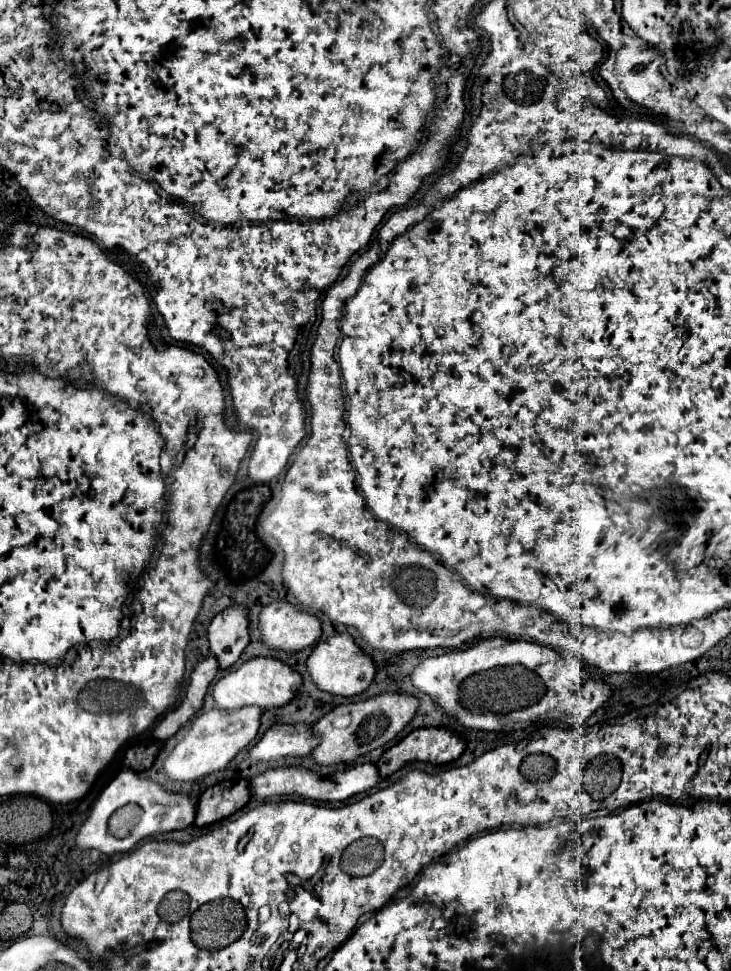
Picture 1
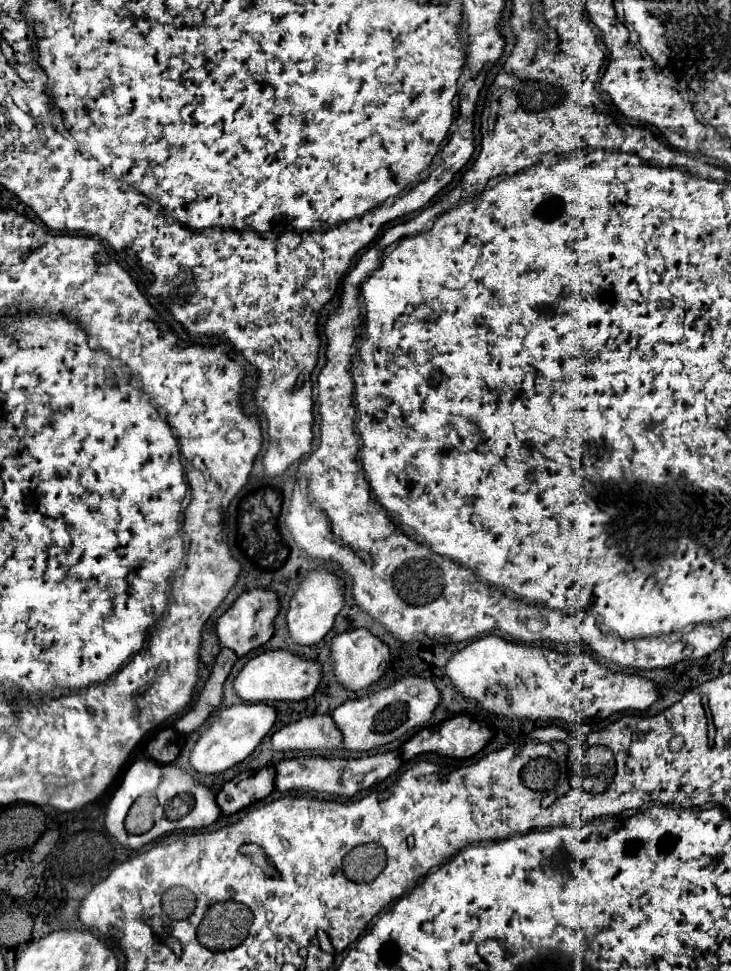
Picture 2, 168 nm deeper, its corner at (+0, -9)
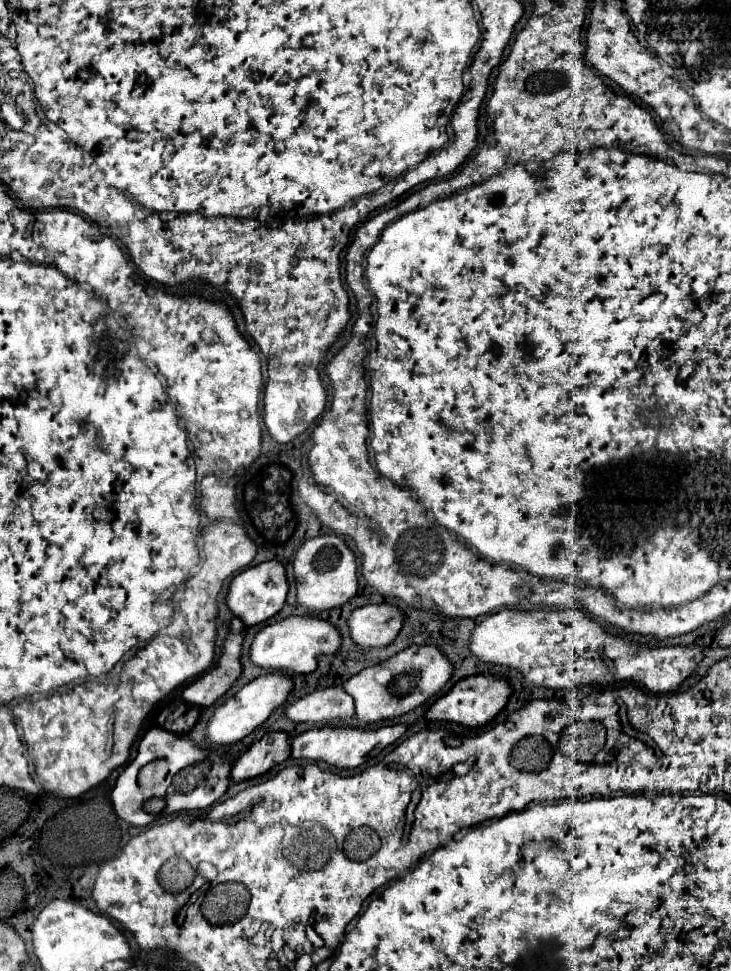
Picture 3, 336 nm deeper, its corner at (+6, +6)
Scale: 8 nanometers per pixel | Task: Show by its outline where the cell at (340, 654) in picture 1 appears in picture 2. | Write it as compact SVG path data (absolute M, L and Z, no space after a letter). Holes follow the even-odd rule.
M354 629L354 631L346 631L346 633L340 633L334 637L330 659L334 665L336 681L340 685L344 685L346 689L358 691L358 689L372 685L374 681L378 681L384 675L388 659L390 659L390 647L384 641L380 641L378 637L374 637L368 629Z

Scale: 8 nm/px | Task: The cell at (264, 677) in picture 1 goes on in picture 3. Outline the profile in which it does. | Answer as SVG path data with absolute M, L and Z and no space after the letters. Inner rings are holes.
M292 616L262 628L250 644L250 660L268 672L290 672L290 674L310 674L318 668L318 658L334 654L340 648L338 630L320 618L300 618Z

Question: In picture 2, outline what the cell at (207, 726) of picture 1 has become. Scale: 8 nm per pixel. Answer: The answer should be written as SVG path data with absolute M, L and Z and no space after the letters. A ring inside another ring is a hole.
M240 703L224 709L214 723L202 733L198 743L192 749L190 763L198 773L222 773L232 765L244 761L272 729L276 721L276 707L268 703Z

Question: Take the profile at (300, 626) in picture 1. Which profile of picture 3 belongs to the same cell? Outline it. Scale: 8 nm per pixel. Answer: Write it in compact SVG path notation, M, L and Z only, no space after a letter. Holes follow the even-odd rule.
M326 534L310 538L298 548L294 558L294 578L296 578L296 600L310 612L324 612L348 602L358 590L356 578L356 558L352 550L344 544L340 536Z

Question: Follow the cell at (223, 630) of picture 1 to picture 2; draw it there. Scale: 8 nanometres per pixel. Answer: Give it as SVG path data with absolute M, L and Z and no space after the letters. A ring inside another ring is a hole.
M250 589L246 593L242 593L234 605L218 619L216 631L220 637L220 643L224 647L234 649L234 653L238 657L246 655L248 651L264 645L272 635L274 635L274 619L280 611L280 601L276 591L272 589Z

